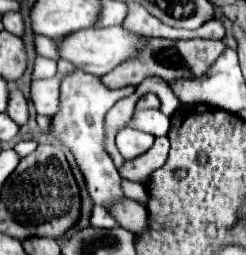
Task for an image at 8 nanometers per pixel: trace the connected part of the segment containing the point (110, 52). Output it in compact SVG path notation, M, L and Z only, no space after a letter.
M109 26L109 28L87 28L75 34L69 34L67 38L63 38L59 52L61 52L61 58L73 62L79 70L95 76L103 76L111 72L115 66L119 66L119 62L125 62L129 58L139 58L139 54L145 48L147 48L147 36L125 30L123 26Z

